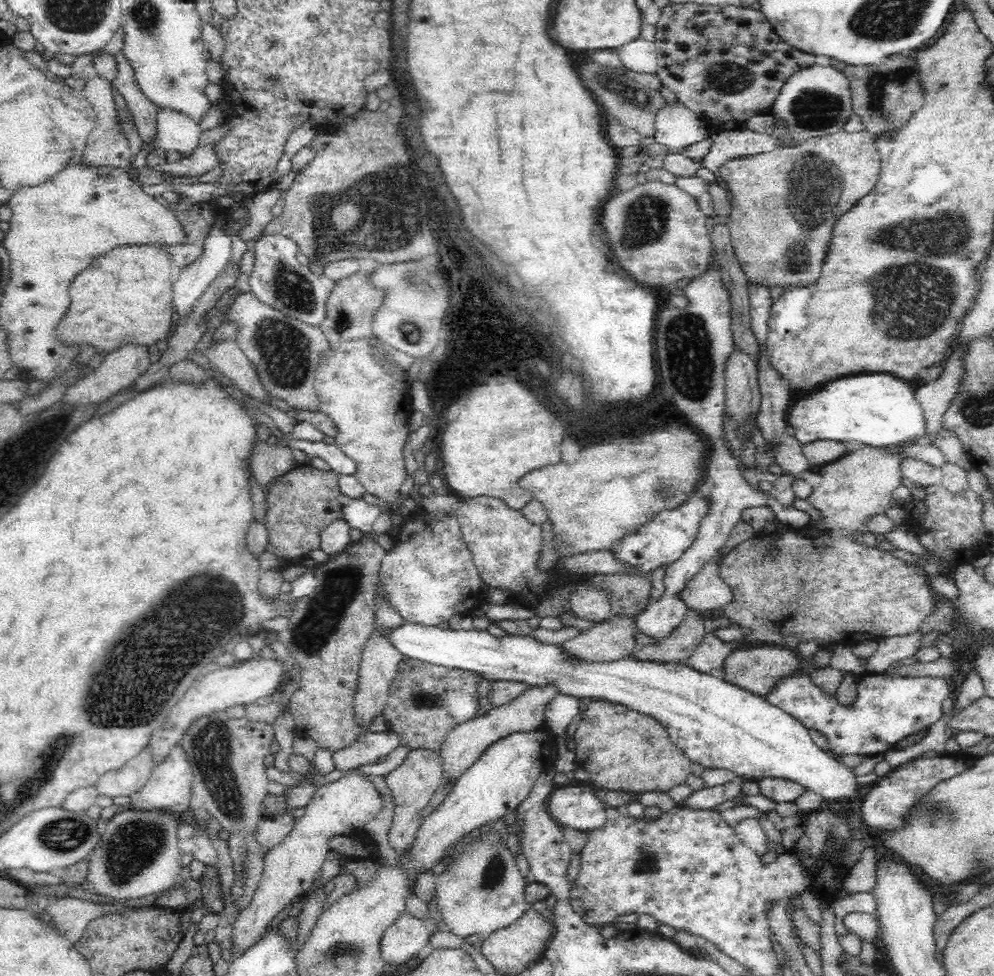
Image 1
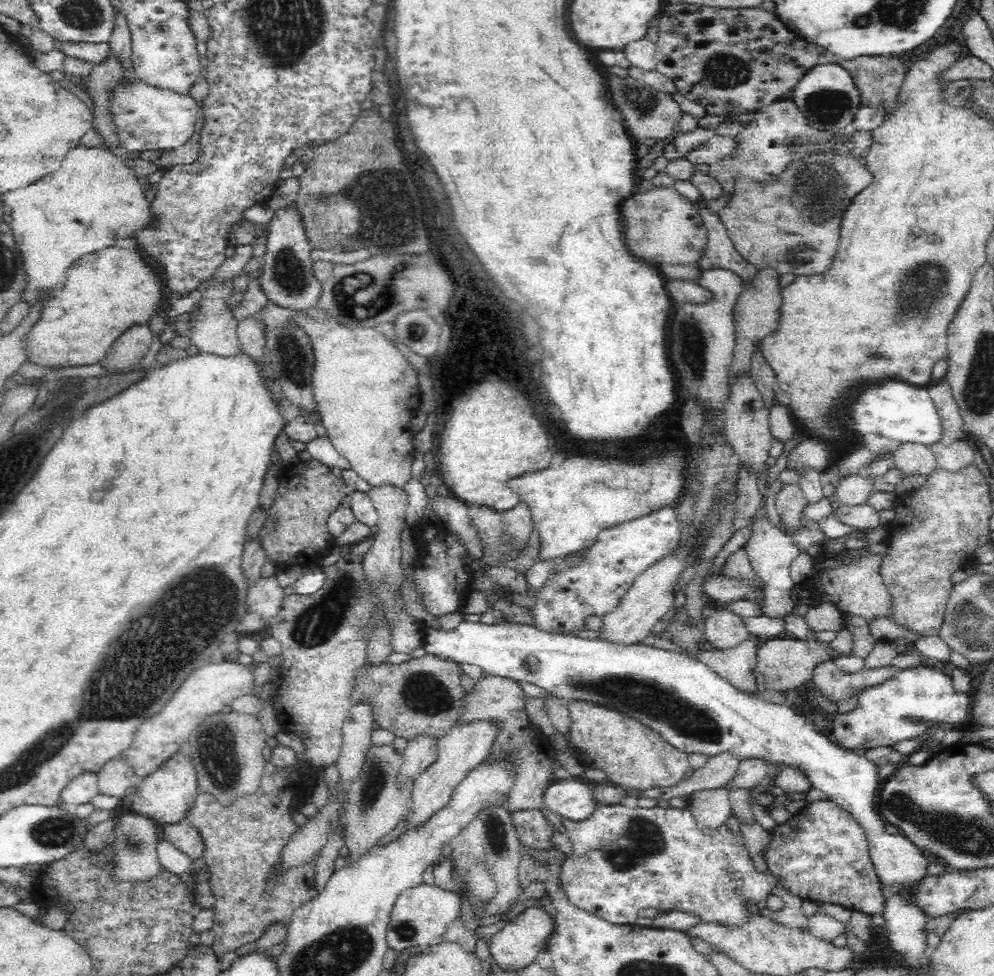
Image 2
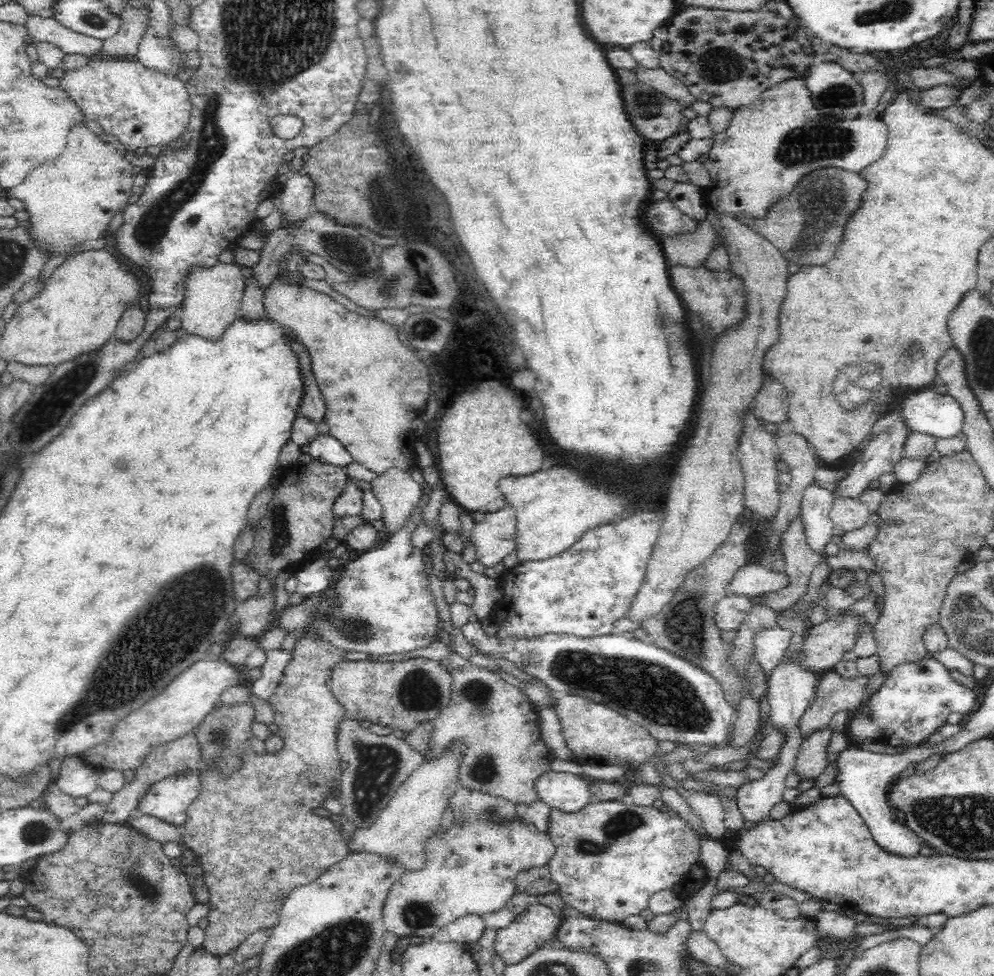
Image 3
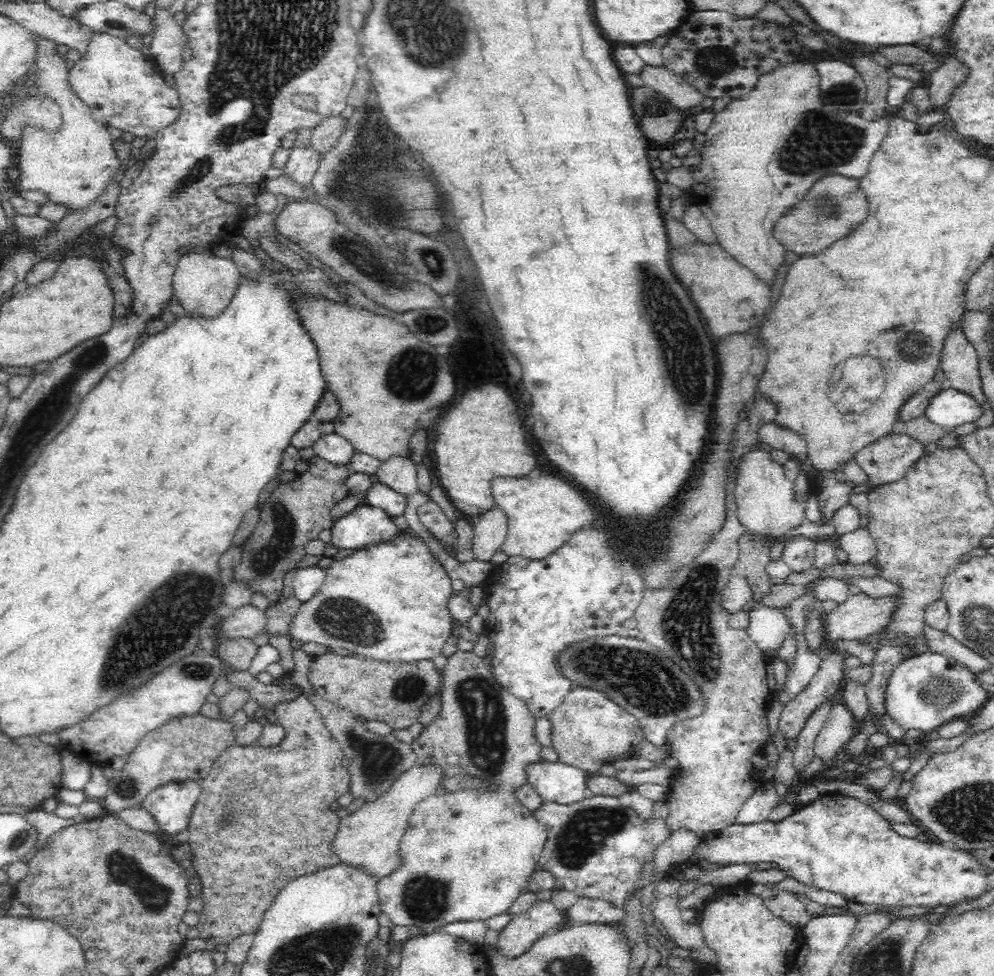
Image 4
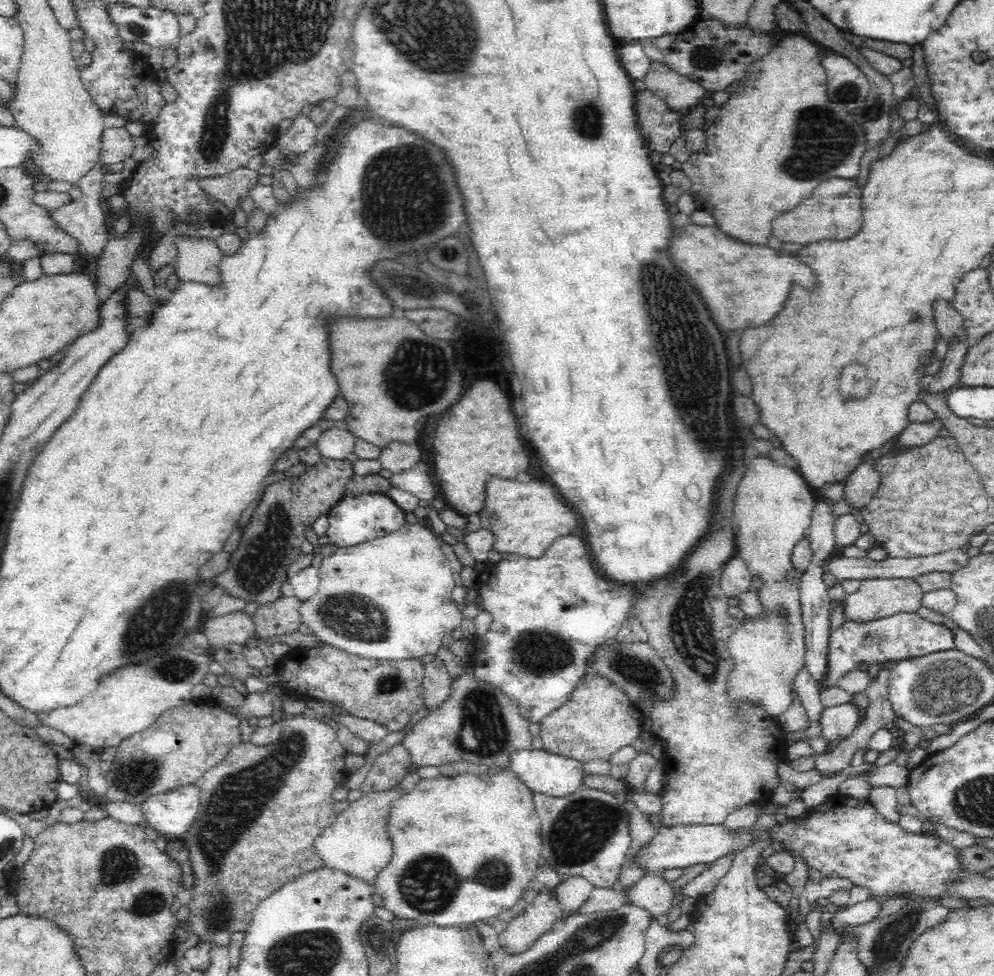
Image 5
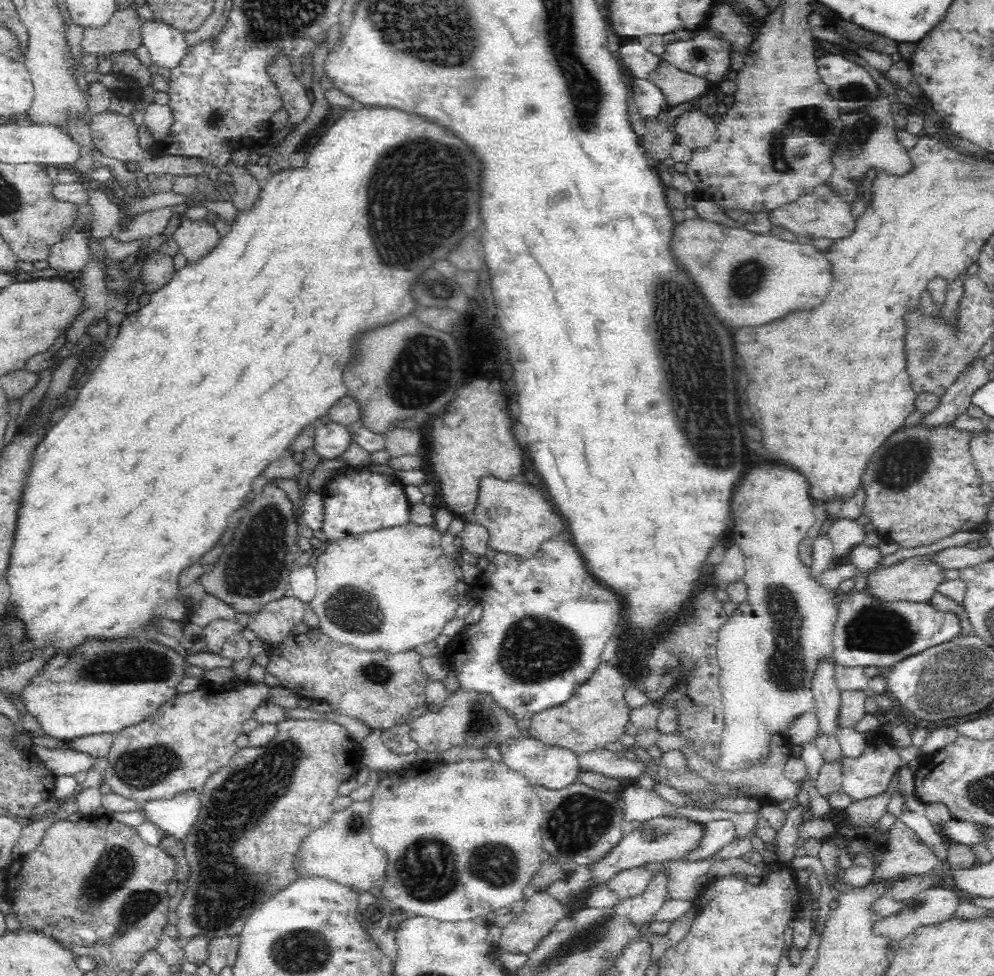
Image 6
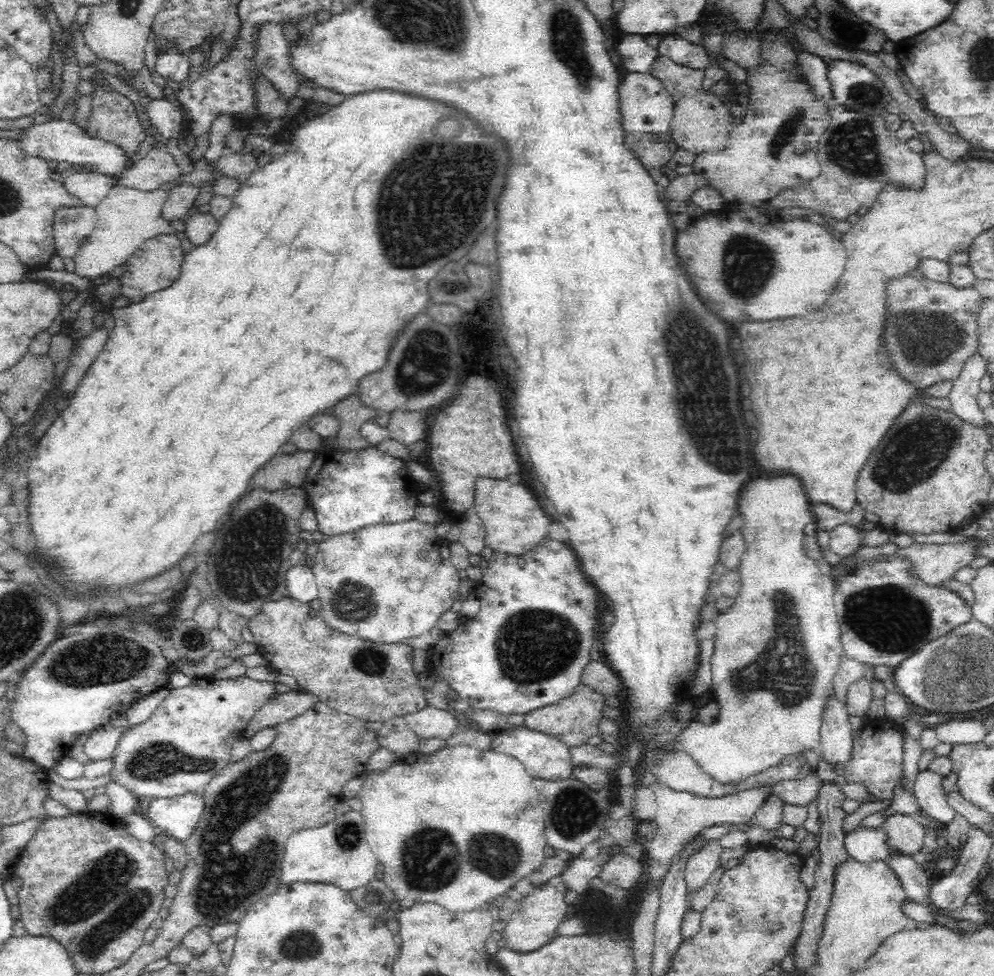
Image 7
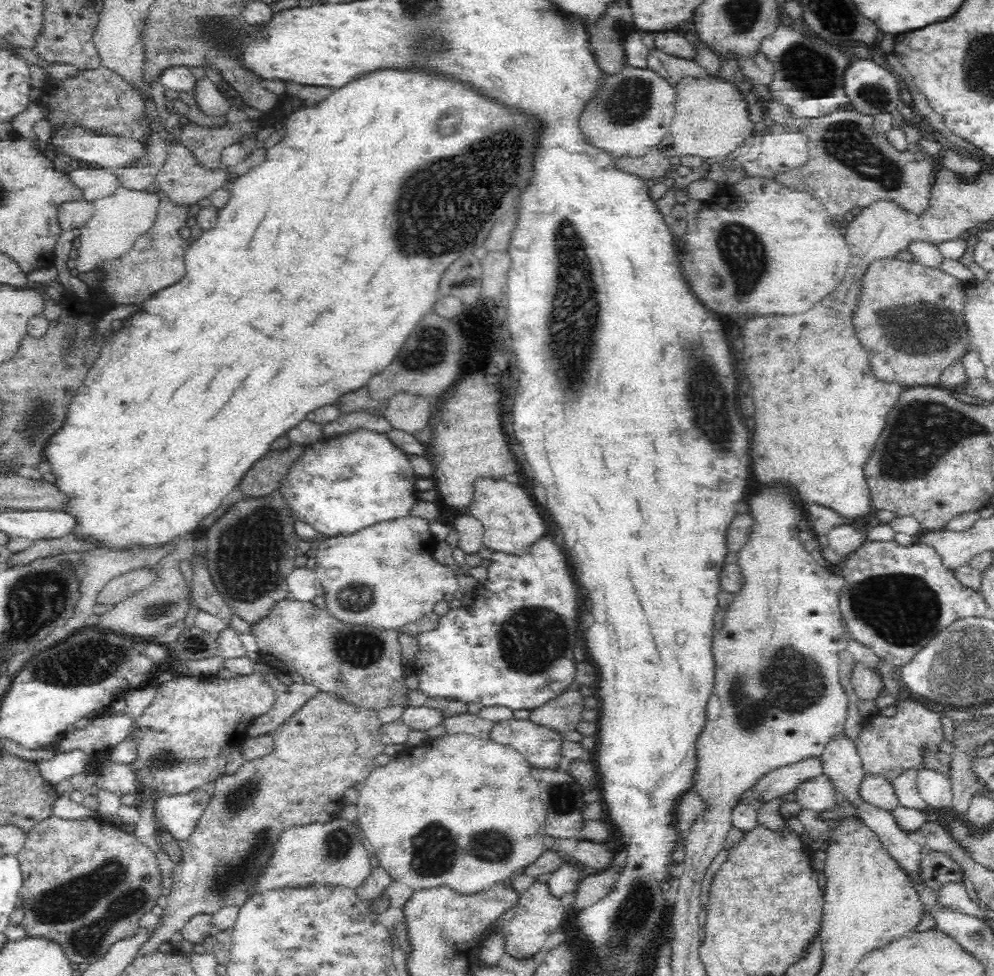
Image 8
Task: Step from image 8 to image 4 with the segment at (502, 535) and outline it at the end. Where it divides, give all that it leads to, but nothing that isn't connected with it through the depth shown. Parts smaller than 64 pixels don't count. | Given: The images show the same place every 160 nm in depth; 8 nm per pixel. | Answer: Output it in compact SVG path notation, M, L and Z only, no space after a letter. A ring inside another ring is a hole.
M530 476L532 482L524 478L496 478L491 482L491 494L494 499L494 508L499 509L507 518L507 535L499 550L508 556L522 555L524 559L542 560L552 554L565 540L569 539L583 526L594 524L594 512L588 500L584 500L570 484L556 480L552 476Z

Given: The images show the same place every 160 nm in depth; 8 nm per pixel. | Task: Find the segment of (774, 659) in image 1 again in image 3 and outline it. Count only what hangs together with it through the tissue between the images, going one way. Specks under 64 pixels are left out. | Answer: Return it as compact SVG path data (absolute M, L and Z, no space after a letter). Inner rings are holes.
M844 612L810 627L802 644L806 651L802 665L812 667L818 674L832 670L844 658L845 652L851 651L860 630L868 628L868 624L866 614Z

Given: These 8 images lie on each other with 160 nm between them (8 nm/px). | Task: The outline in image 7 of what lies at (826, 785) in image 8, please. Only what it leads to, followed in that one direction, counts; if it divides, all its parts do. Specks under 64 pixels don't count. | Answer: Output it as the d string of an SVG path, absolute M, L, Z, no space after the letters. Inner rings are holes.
M816 770L801 779L783 780L772 785L772 794L780 795L784 804L808 807L817 800L824 781Z

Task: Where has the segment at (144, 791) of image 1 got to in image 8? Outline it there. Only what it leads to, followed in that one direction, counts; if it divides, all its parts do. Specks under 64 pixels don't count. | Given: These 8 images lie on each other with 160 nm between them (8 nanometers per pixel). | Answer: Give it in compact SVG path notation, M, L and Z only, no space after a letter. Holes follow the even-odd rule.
M206 787L163 795L154 803L157 826L166 828L177 841L186 840L194 832L210 800L211 791Z

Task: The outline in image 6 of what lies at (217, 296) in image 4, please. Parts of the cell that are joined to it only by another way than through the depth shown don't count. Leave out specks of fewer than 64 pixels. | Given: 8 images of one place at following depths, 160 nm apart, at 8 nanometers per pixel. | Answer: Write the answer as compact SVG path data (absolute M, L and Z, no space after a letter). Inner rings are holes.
M184 217L177 228L173 239L188 263L204 256L221 238L215 225L208 223L206 218L192 220Z

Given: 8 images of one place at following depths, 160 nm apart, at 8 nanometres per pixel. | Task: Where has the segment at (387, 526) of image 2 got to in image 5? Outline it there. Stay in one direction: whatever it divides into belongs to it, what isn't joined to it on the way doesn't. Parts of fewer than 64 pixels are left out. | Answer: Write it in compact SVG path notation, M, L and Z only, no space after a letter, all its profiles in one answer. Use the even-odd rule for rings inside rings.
M392 440L384 448L381 448L379 462L384 469L392 474L410 470L412 466L421 462L420 448L418 448L417 442L407 444Z

